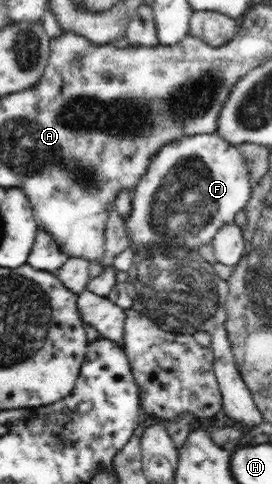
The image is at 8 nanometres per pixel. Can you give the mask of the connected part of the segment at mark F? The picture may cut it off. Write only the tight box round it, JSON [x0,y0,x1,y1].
[124,132,253,251]

